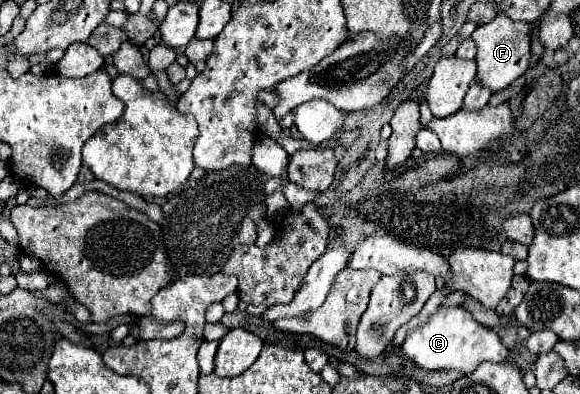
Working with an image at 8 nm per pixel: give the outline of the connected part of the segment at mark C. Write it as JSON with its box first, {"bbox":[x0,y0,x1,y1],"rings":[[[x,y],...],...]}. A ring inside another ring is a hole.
{"bbox":[400,307,508,375],"rings":[[[438,307],[426,325],[408,333],[406,341],[400,345],[400,351],[422,369],[454,369],[462,375],[470,375],[482,361],[502,363],[508,357],[508,349],[504,347],[500,335],[494,329],[474,321],[474,317],[462,307]]]}

